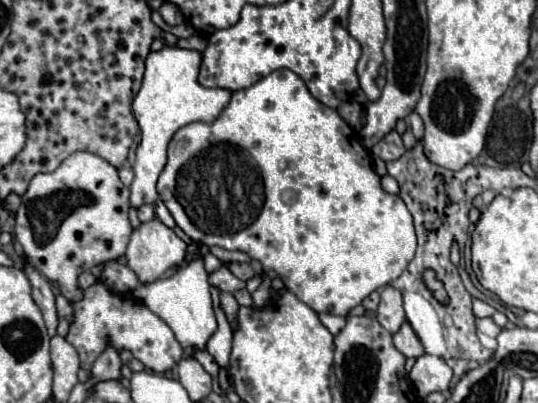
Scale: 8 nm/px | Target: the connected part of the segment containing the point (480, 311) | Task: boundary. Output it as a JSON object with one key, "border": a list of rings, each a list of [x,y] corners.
{"border":[[[473,300],[473,314],[475,314],[477,318],[489,318],[489,316],[493,316],[493,312],[495,312],[495,308],[489,306],[487,302]]]}

